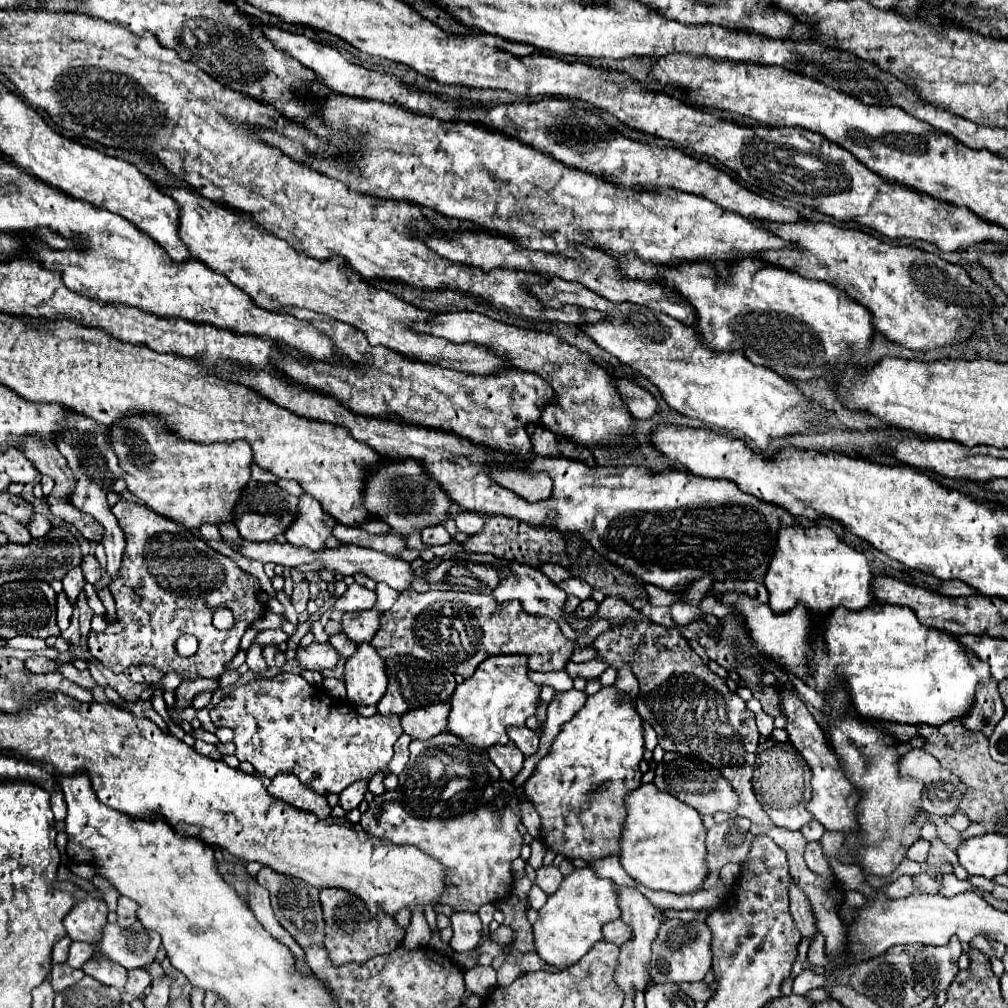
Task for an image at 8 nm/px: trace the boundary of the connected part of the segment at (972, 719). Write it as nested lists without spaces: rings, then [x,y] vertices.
[[[991,677],[979,683],[975,691],[975,701],[965,717],[965,727],[969,731],[975,731],[975,733],[979,731],[985,737],[991,737],[995,725],[1001,721],[1003,715],[1005,715],[1005,705],[999,697],[997,681],[993,681]]]

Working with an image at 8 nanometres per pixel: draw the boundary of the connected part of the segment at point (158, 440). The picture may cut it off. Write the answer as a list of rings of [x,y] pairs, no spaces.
[[[133,415],[123,417],[111,427],[111,447],[119,457],[121,477],[143,505],[157,515],[173,519],[187,529],[199,529],[205,523],[233,523],[233,505],[241,489],[251,479],[253,453],[247,441],[233,443],[191,443],[173,435],[161,417]]]

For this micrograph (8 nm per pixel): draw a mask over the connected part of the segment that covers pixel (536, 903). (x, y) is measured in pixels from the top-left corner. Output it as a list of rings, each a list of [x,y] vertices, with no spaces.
[[[533,885],[531,887],[531,891],[529,891],[529,905],[533,907],[533,909],[541,909],[543,905],[545,905],[545,901],[547,901],[547,895],[537,887],[537,885]]]

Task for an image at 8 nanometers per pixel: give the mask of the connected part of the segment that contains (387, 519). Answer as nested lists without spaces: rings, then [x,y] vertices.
[[[381,457],[373,469],[365,475],[365,509],[373,513],[379,521],[387,523],[397,535],[411,535],[415,531],[423,531],[425,527],[441,525],[445,521],[445,513],[451,507],[449,495],[433,481],[415,459],[389,459]]]

